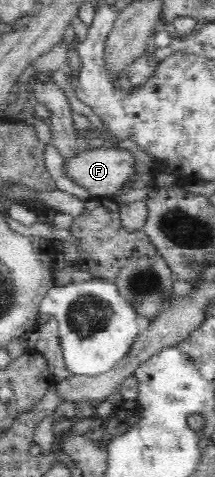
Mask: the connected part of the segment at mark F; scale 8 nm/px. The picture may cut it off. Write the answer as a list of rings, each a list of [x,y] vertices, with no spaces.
[[[125,149],[83,150],[77,157],[67,160],[64,168],[65,175],[79,187],[85,188],[90,196],[112,197],[122,190],[121,185],[129,181],[129,175],[133,173],[133,155]]]

